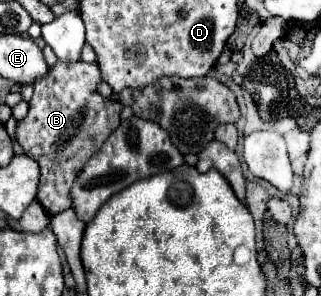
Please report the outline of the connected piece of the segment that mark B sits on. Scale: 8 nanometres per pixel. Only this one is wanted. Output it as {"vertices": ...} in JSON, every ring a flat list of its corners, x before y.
{"vertices":[[82,59,58,61,42,79,32,83,34,95,30,99,30,111,16,125,16,141,22,145,24,153,40,165,40,187,36,199,50,215,70,207,70,183,76,179,86,159,120,125,122,105,104,99,96,91,100,79,96,63,86,63]]}

